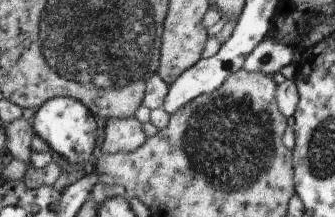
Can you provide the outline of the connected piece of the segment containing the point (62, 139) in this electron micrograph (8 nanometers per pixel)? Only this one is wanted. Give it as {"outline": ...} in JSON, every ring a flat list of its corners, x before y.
{"outline":[[55,96,44,101,34,110,33,134,40,137,52,151,59,154,66,164,86,161,96,140,96,124,89,110,74,97]]}

